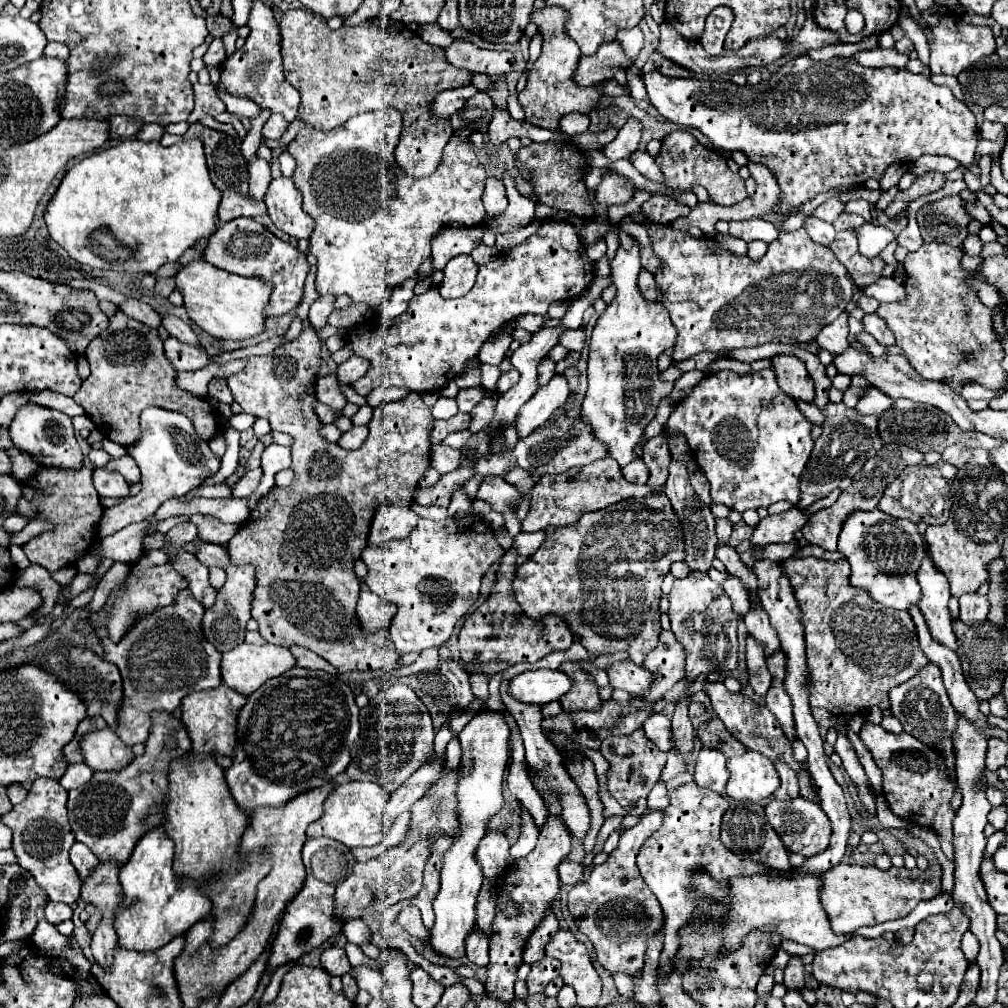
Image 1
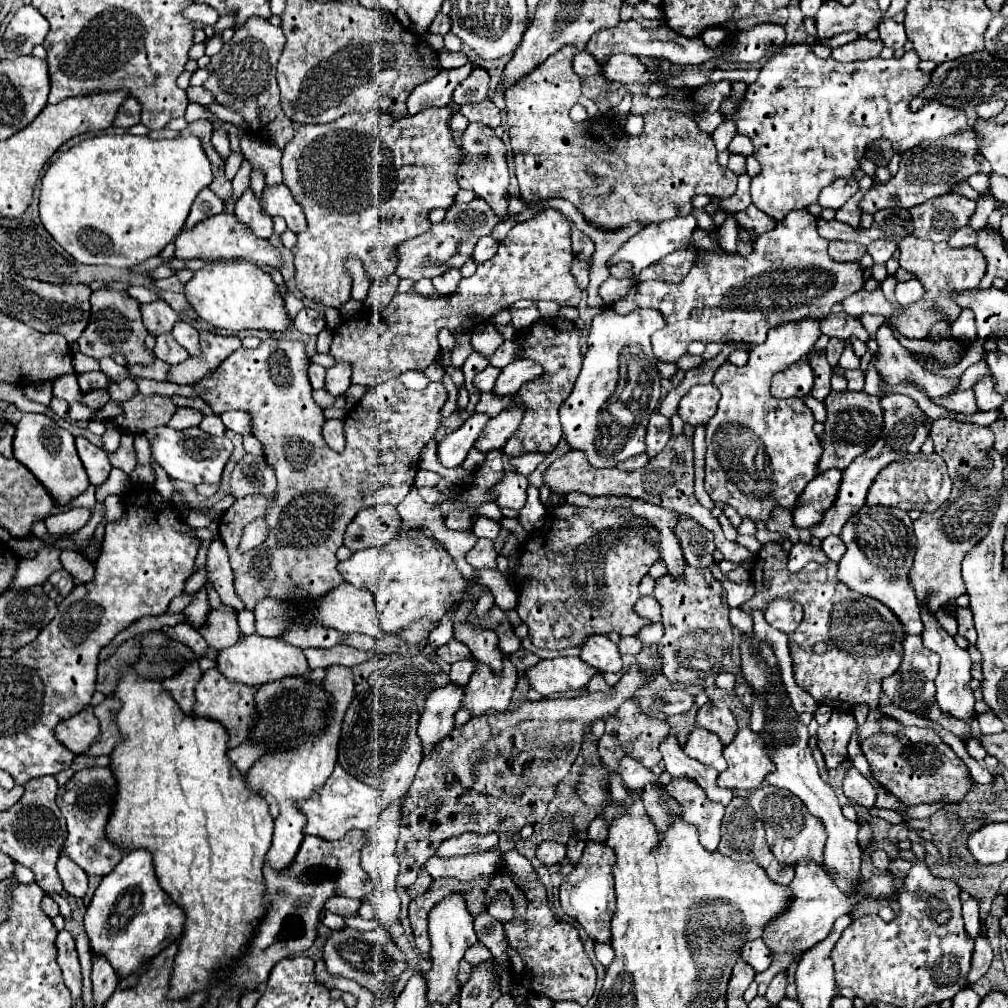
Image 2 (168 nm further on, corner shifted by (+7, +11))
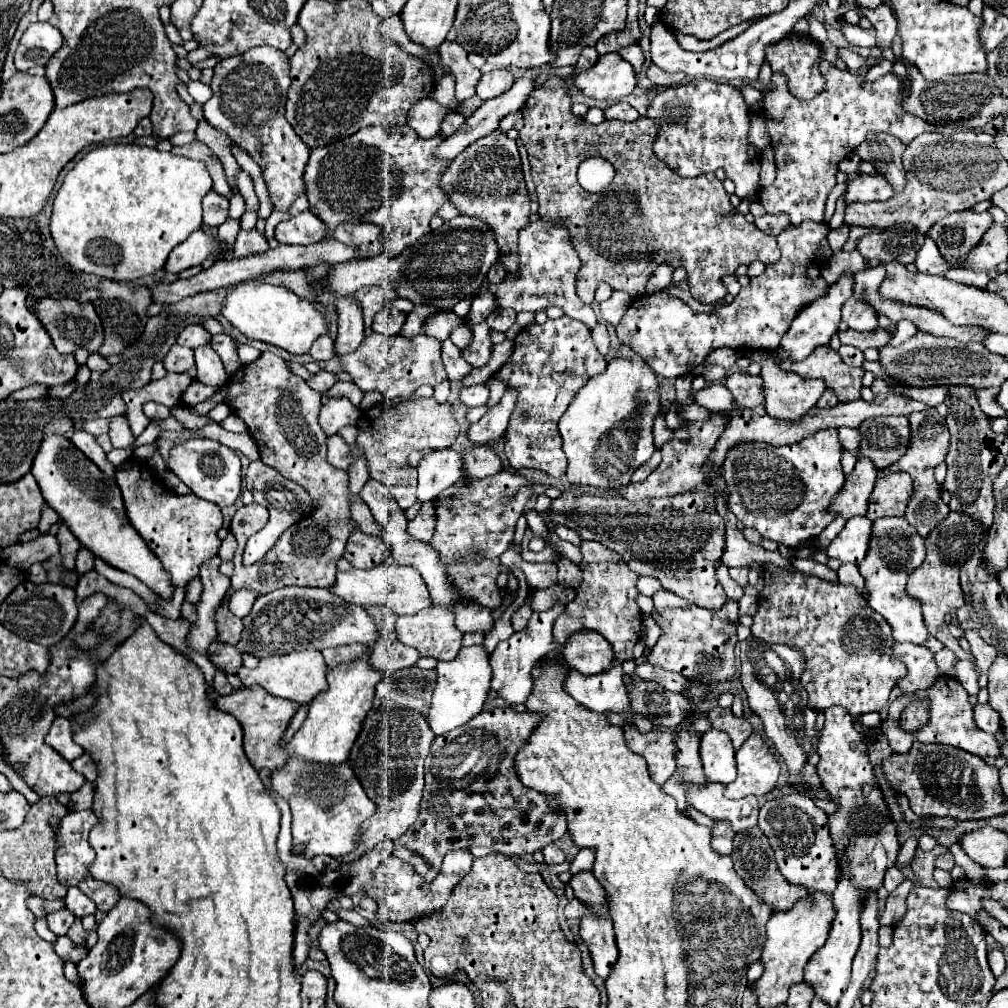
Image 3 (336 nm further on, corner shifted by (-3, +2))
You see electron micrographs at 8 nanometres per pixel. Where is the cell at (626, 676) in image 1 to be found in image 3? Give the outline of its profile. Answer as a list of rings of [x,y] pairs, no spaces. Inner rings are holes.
[[[576,631],[562,647],[562,657],[570,669],[582,675],[594,675],[614,661],[610,643],[596,631]]]

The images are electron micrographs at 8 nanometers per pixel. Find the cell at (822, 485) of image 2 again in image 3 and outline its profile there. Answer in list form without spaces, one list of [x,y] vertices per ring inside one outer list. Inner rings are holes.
[[[858,459],[852,475],[846,479],[840,495],[836,497],[836,503],[832,503],[830,511],[834,515],[842,515],[846,519],[854,515],[866,515],[868,507],[868,495],[874,489],[874,483],[878,479],[878,467],[872,459]]]

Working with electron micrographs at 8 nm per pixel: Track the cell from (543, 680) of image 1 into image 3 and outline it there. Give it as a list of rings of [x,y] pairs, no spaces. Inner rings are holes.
[[[614,661],[610,669],[596,675],[580,675],[578,671],[570,671],[566,683],[566,693],[574,697],[580,705],[598,711],[598,713],[628,713],[628,693],[624,691],[622,681],[622,665]]]

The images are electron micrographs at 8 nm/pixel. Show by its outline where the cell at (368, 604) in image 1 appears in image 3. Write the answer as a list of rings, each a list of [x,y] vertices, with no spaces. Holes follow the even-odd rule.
[[[282,587],[264,597],[258,597],[254,609],[242,619],[242,623],[242,639],[234,647],[240,653],[250,653],[258,659],[270,655],[286,655],[302,649],[324,651],[326,647],[352,643],[372,645],[380,637],[374,619],[366,613],[364,607],[336,599],[336,595],[332,595],[328,589],[310,587]]]

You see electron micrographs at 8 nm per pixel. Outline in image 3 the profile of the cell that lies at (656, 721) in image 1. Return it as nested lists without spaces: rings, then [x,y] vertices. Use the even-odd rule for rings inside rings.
[[[708,783],[704,791],[692,787],[692,807],[714,821],[728,821],[734,833],[742,833],[756,825],[760,803],[752,795],[738,801],[726,799],[722,783]]]

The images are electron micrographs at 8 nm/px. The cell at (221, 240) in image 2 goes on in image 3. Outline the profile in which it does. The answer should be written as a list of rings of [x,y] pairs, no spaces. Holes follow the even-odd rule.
[[[200,229],[194,231],[184,243],[180,243],[180,247],[176,247],[172,251],[172,255],[168,257],[164,269],[168,273],[182,273],[184,269],[188,267],[194,267],[194,265],[200,265],[212,251],[216,253],[216,257],[220,255],[220,241],[218,239],[212,239],[208,237],[206,233],[202,233]]]

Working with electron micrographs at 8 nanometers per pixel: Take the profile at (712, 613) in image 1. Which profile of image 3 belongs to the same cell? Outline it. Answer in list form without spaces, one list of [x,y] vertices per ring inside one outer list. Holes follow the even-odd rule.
[[[658,589],[652,595],[656,607],[652,611],[654,621],[660,625],[662,635],[650,655],[648,663],[676,671],[688,679],[704,679],[704,683],[722,683],[736,673],[736,625],[738,625],[738,603],[728,601],[720,611],[704,611],[702,607],[690,605],[688,601],[672,595],[670,591]]]

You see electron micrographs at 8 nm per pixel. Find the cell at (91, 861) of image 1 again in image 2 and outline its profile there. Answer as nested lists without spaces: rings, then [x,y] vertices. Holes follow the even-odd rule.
[[[60,854],[58,874],[64,882],[64,890],[76,898],[84,898],[88,888],[88,874],[68,858],[68,854]]]

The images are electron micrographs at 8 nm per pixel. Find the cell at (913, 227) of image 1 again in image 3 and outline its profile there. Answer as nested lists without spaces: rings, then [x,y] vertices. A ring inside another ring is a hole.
[[[886,229],[882,233],[864,235],[858,241],[858,251],[864,259],[878,259],[880,263],[898,261],[902,265],[912,265],[922,243],[924,235],[920,235],[916,229]]]

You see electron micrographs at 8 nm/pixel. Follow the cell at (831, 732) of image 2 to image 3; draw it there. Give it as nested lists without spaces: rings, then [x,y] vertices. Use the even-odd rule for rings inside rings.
[[[828,707],[824,717],[826,723],[818,735],[820,763],[816,765],[816,773],[822,781],[822,787],[838,805],[838,811],[828,815],[828,827],[840,863],[840,881],[832,895],[836,915],[830,925],[828,941],[806,963],[804,977],[808,983],[812,983],[818,997],[836,1007],[844,987],[848,985],[850,965],[860,945],[860,913],[864,911],[864,901],[868,893],[874,893],[882,887],[884,873],[896,865],[900,843],[898,827],[890,817],[888,803],[884,801],[874,767],[868,759],[868,747],[862,735],[856,731],[854,719],[844,707]]]

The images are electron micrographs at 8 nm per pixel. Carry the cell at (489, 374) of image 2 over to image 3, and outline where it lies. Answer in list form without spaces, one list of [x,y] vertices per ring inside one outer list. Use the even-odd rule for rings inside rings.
[[[470,385],[460,387],[460,403],[466,407],[480,407],[488,401],[488,387],[486,385]]]

